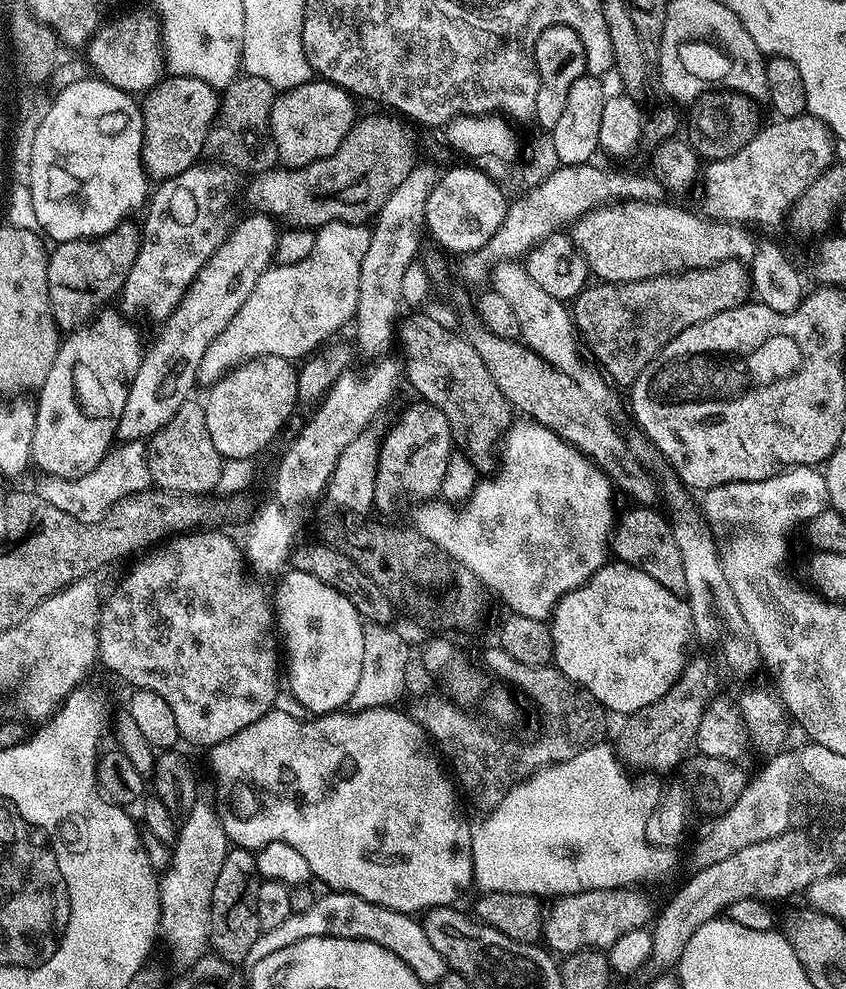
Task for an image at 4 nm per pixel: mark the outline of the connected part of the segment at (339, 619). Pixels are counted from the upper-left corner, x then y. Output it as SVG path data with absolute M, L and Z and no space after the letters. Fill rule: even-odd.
M292 568L281 578L276 624L287 648L286 684L288 680L293 696L310 711L307 713L317 716L339 711L353 696L362 674L363 617L345 595L313 575Z

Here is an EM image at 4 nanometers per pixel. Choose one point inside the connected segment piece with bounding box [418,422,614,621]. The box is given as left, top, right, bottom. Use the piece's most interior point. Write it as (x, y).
(541, 528)

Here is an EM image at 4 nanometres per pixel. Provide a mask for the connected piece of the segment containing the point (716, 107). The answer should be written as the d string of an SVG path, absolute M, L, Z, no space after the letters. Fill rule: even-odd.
M709 90L691 101L689 108L692 109L688 112L688 118L686 114L686 139L697 157L704 162L738 154L738 150L742 150L742 146L746 146L746 142L750 142L750 138L754 138L762 127L760 112L756 109L759 108L757 101L740 92Z

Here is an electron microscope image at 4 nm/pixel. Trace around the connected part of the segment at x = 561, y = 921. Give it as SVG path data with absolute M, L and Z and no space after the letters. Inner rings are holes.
M624 888L575 892L561 896L552 909L547 909L544 918L542 940L553 953L561 957L571 956L580 949L608 950L618 938L636 929L643 929L654 916L647 902L639 896L639 891Z

